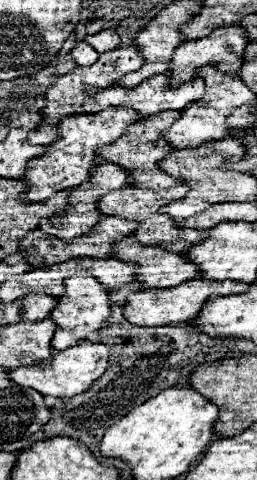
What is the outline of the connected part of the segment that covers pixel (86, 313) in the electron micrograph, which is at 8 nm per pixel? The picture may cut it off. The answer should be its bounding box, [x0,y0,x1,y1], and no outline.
[52,276,110,350]

